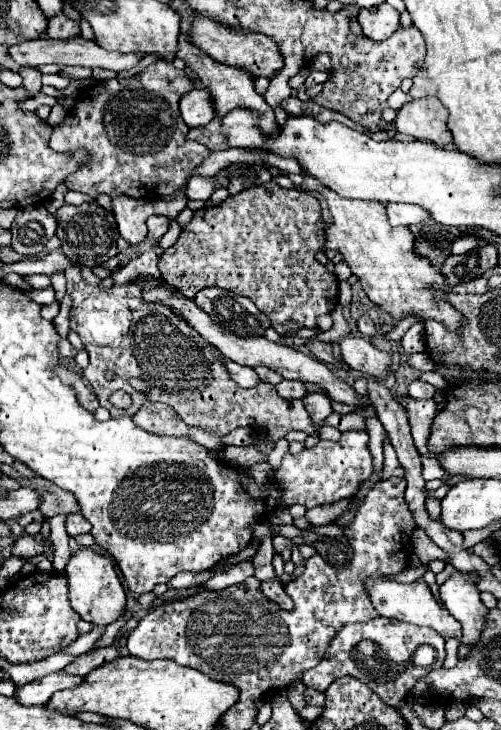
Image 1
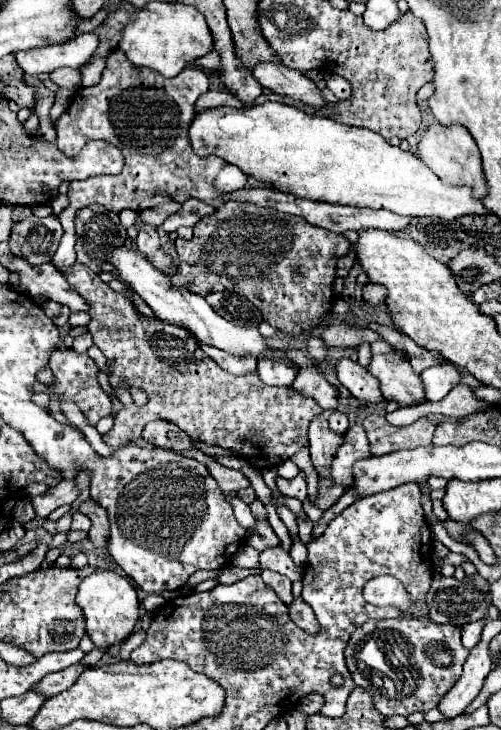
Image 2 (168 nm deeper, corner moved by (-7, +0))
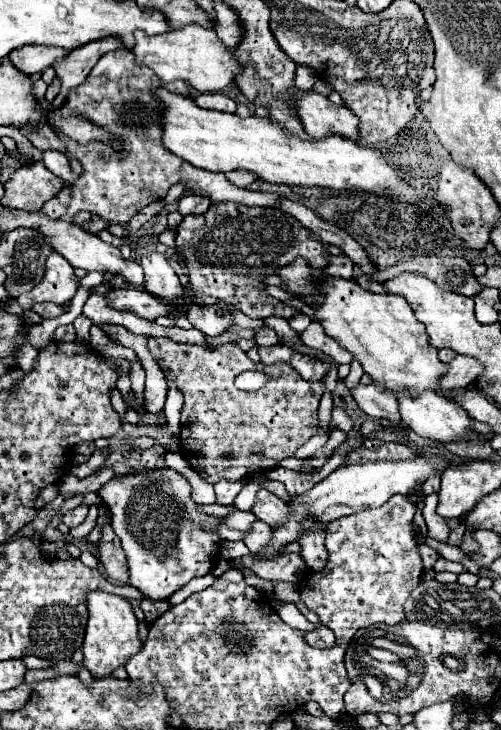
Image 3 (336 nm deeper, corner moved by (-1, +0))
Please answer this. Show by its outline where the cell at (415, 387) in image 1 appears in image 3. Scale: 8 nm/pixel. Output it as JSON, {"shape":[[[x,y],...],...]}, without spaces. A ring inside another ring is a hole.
{"shape":[[[455,356],[449,362],[447,372],[441,376],[439,388],[441,390],[451,390],[451,388],[465,388],[469,386],[475,376],[481,372],[481,366],[477,360],[469,358],[469,356]]]}

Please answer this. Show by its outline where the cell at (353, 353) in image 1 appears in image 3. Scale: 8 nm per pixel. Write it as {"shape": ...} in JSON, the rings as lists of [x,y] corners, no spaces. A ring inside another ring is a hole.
{"shape":[[[397,390],[397,402],[399,402],[399,414],[401,414],[403,424],[409,426],[417,436],[421,436],[433,444],[459,440],[469,430],[473,430],[471,418],[465,414],[465,410],[461,410],[455,402],[451,404],[447,398],[443,398],[435,390],[425,390],[417,396],[413,396],[413,392],[409,392],[409,390]]]}

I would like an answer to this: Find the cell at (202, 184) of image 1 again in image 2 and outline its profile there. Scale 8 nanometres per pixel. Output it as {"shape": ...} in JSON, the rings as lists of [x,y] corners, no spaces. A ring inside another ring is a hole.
{"shape":[[[229,164],[219,172],[215,180],[215,188],[219,188],[219,192],[233,192],[233,190],[245,188],[245,184],[247,184],[247,176],[239,168]]]}

